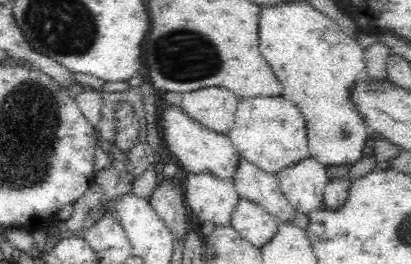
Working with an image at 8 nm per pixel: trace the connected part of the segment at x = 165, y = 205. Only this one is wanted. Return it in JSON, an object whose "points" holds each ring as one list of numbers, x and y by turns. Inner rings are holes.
{"points":[[165,181,155,187,150,204,171,230,176,241,183,242,188,234,188,207,178,189,178,181]]}

